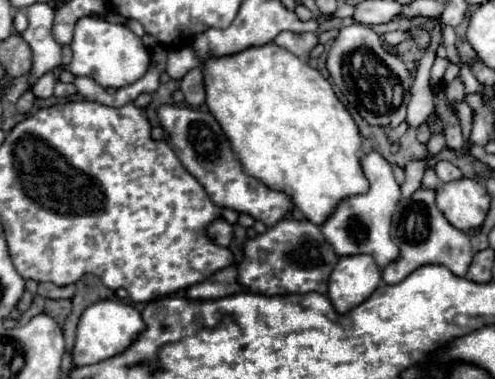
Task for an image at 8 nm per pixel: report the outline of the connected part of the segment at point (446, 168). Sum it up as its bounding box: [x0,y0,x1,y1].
[433,161,463,183]

